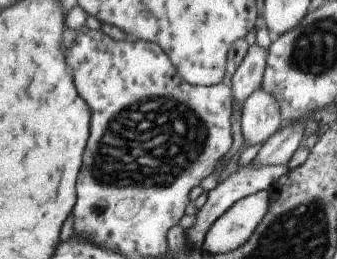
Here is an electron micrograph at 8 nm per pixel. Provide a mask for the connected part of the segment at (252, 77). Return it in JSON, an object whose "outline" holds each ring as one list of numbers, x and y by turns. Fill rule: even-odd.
{"outline":[[257,44,250,46,244,62,232,77,232,104,245,104,247,98,262,84,268,50]]}

